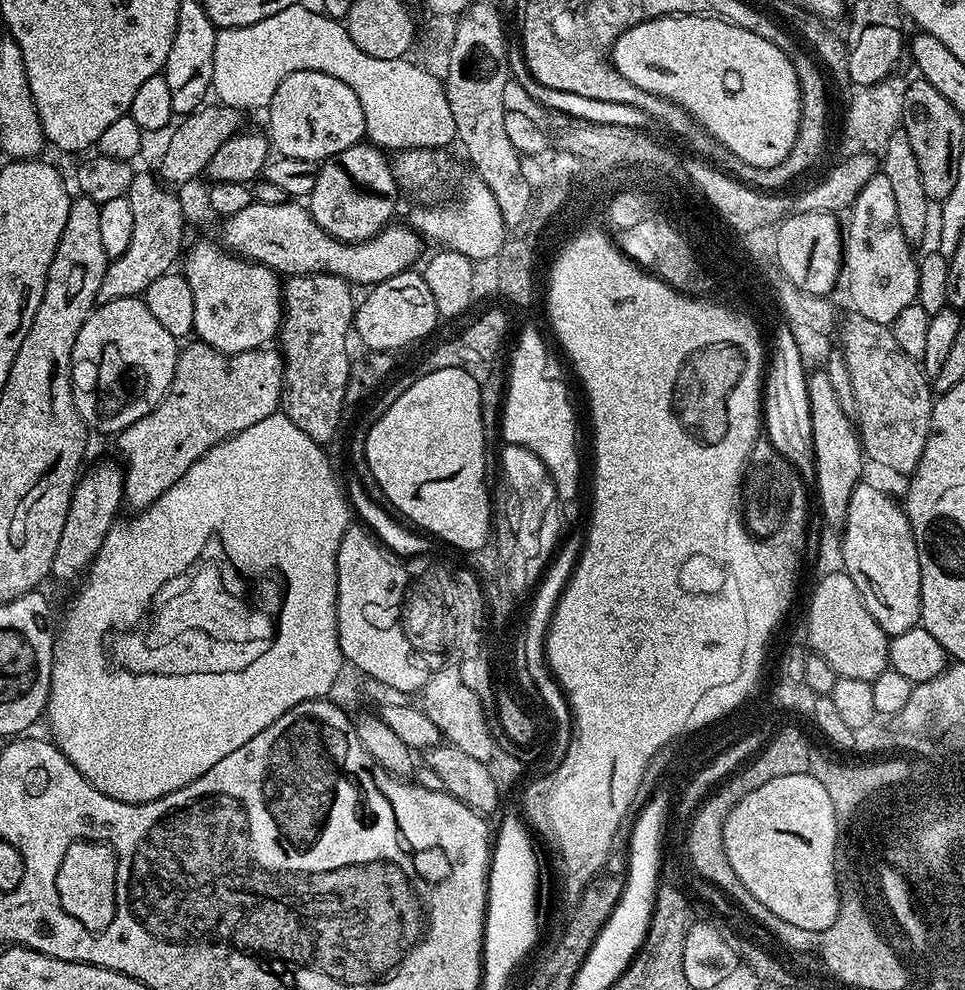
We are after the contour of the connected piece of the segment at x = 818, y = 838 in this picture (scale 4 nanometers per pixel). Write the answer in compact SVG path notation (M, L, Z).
M810 772L773 778L742 797L726 818L723 827L724 850L737 878L756 900L774 910L782 922L805 930L826 930L835 922L841 906L838 887L837 840L839 830L835 806L826 788Z

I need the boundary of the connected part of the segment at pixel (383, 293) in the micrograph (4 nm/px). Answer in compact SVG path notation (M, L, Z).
M419 271L394 274L394 278L371 285L369 292L372 293L364 301L359 301L354 317L355 335L360 335L365 349L395 353L396 348L404 348L435 330L438 313L434 306L434 294L430 294L430 286L426 286Z

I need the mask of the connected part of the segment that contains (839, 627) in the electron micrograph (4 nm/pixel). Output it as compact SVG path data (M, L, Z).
M828 572L816 584L808 600L808 648L817 652L835 670L837 677L862 678L872 681L890 665L887 632L874 622L870 610L858 594L858 586L847 572Z

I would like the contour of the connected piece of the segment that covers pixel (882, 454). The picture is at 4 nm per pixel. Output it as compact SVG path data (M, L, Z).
M856 311L848 314L840 332L840 350L846 358L850 382L854 387L855 417L861 448L871 463L874 461L884 468L910 474L921 460L922 450L925 449L931 432L934 403L931 383L925 376L923 367L899 346L896 333L889 325L869 320Z

